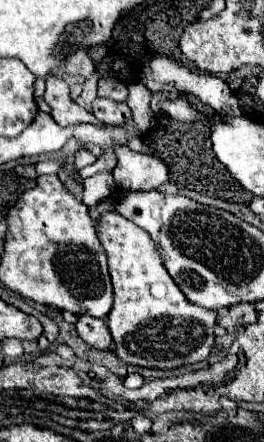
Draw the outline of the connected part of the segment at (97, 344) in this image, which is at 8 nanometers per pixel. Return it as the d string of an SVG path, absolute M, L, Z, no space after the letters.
M82 315L76 323L76 331L94 349L106 351L112 345L112 335L110 335L104 319L94 319L94 317Z

